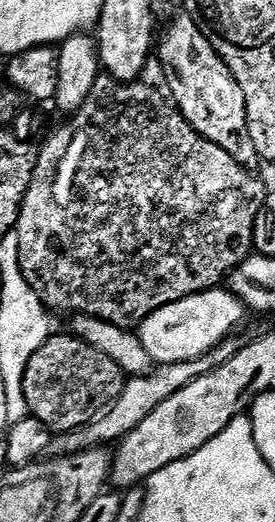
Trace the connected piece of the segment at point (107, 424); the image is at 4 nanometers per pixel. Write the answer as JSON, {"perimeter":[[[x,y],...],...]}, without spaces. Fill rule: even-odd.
{"perimeter":[[[233,338],[226,340],[224,344],[214,348],[206,356],[199,357],[198,360],[188,360],[178,364],[162,364],[147,376],[134,376],[126,379],[123,394],[119,394],[117,401],[110,408],[105,409],[96,420],[70,432],[54,435],[53,441],[49,444],[48,455],[53,458],[74,456],[92,448],[116,445],[124,436],[131,434],[131,430],[135,430],[135,426],[139,426],[139,422],[143,422],[143,418],[147,418],[147,414],[151,414],[151,410],[155,410],[155,406],[167,402],[167,398],[171,398],[171,394],[183,390],[183,386],[187,386],[195,378],[207,374],[211,369],[230,360],[239,347],[238,341],[235,341],[236,339]]]}

